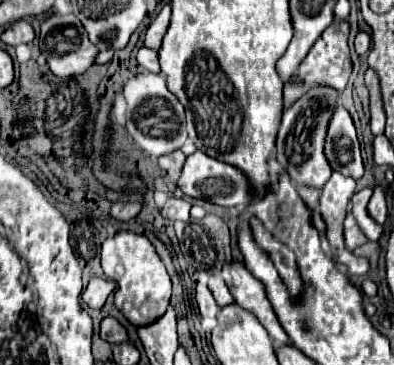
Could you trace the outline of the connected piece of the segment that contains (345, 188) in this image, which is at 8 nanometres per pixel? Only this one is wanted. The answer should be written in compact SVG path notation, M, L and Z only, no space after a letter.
M332 172L330 180L326 182L326 186L322 188L322 196L320 196L320 212L326 220L328 226L328 242L330 248L334 250L334 256L342 256L346 252L344 246L344 234L342 234L342 222L346 218L346 204L350 200L350 196L354 194L356 188L356 180L342 176L338 172Z

